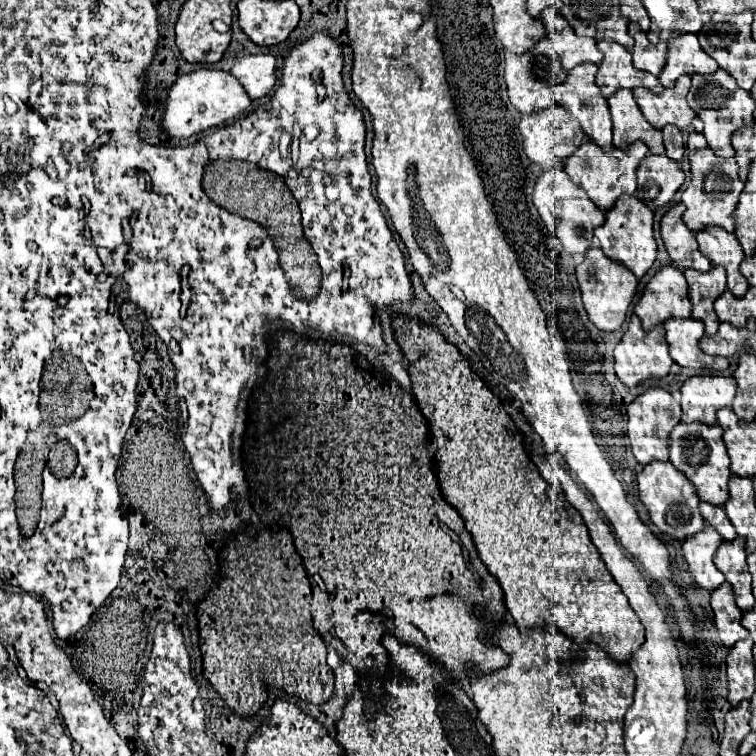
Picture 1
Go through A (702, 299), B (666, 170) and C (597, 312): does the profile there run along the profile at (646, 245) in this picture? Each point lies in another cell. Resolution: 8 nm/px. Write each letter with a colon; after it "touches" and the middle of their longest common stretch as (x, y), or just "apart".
A: apart
B: touches (644, 203)
C: touches (617, 261)

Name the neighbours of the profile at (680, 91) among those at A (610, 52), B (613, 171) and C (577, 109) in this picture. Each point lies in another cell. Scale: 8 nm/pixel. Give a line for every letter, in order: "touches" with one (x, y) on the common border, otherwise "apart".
A: touches (648, 88)
B: apart
C: apart

